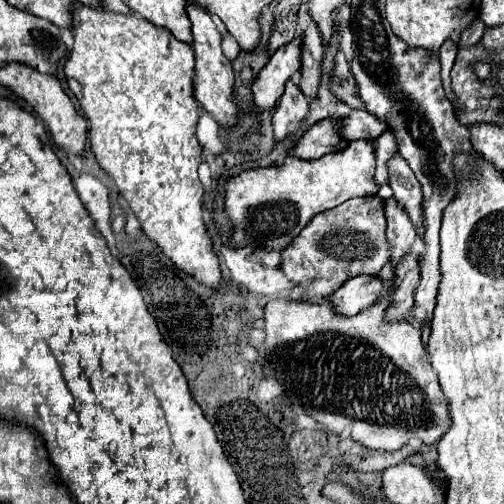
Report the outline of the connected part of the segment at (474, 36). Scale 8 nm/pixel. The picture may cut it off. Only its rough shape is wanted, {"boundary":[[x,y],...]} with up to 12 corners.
{"boundary":[[480,19],[462,33],[460,47],[476,45],[484,23]]}

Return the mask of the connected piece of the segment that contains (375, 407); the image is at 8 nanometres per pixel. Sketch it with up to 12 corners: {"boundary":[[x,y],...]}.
{"boundary":[[332,303],[264,309],[266,375],[330,433],[436,445],[420,327]]}

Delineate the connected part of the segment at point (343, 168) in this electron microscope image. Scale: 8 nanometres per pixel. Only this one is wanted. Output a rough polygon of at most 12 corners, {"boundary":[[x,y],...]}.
{"boundary":[[374,141],[226,181],[232,243],[286,245],[376,195]]}

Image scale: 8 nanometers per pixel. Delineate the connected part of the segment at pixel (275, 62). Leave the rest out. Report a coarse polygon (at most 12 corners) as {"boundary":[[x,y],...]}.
{"boundary":[[302,35],[280,47],[252,85],[254,105],[278,103],[300,71]]}

